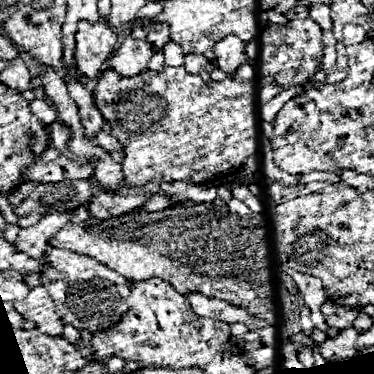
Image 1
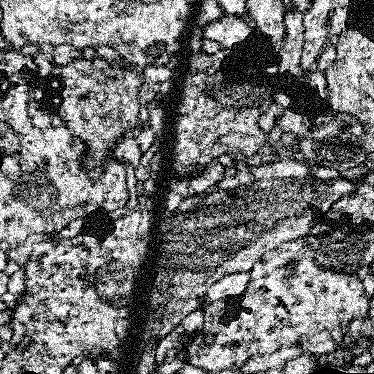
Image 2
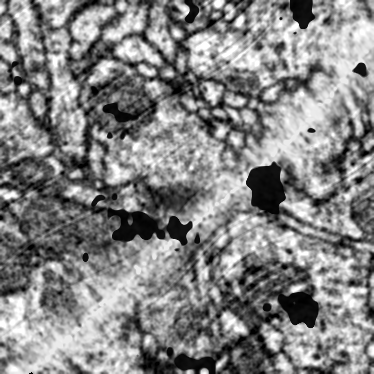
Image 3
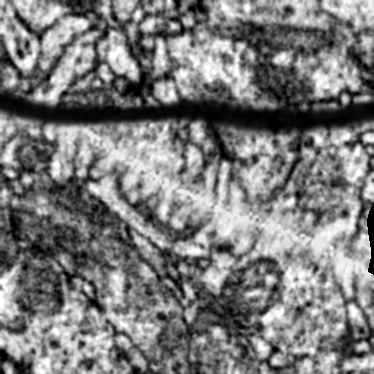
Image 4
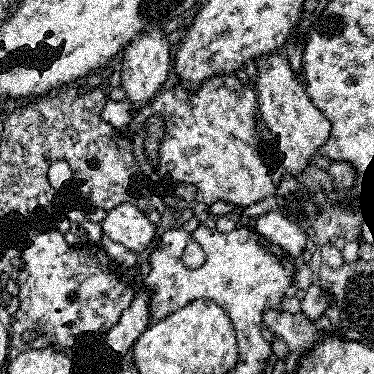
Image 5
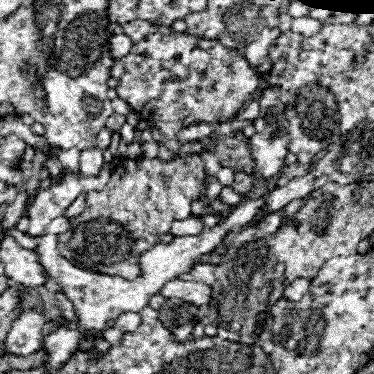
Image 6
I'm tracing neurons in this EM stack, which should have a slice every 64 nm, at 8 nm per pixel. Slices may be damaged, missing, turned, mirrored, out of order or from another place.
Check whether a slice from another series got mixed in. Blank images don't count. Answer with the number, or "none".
5

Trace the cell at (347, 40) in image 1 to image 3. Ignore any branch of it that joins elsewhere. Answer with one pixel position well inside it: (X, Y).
(371, 209)

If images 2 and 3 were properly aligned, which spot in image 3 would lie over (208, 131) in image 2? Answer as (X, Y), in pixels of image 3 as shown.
(143, 158)

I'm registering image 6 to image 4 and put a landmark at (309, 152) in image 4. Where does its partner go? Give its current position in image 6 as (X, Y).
(213, 34)

